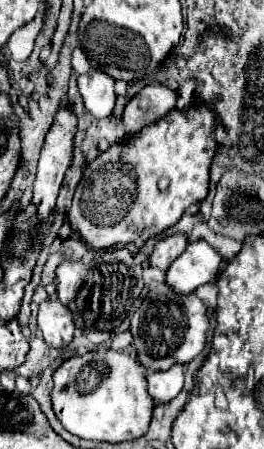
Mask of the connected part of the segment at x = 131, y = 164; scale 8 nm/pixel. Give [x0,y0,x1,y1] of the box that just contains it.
[67,82,217,250]

